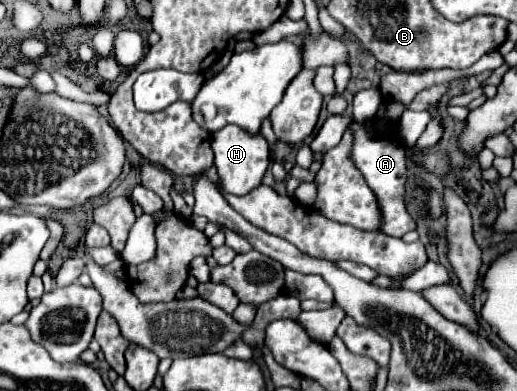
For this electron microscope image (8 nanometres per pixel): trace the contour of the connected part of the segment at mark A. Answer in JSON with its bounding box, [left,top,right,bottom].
[352,122,416,236]

